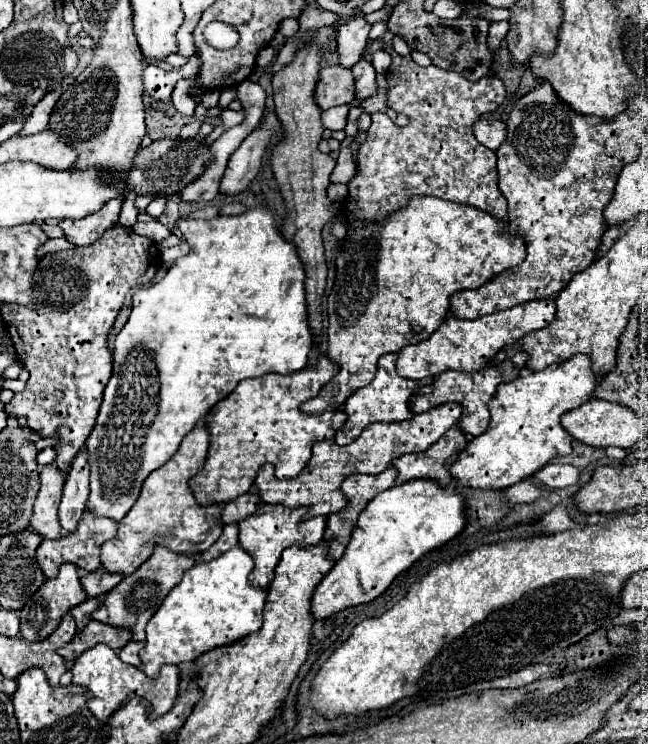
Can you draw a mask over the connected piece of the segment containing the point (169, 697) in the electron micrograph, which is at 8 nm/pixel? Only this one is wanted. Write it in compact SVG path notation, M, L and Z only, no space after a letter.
M97 644L89 650L85 650L71 666L73 674L73 684L87 686L93 692L93 698L87 700L89 710L97 716L97 720L107 720L119 706L123 706L127 700L141 696L149 700L151 704L151 714L153 716L163 716L167 714L177 698L179 692L179 668L173 664L167 664L161 668L159 678L147 678L143 670L125 664L115 650L111 650L107 644Z

